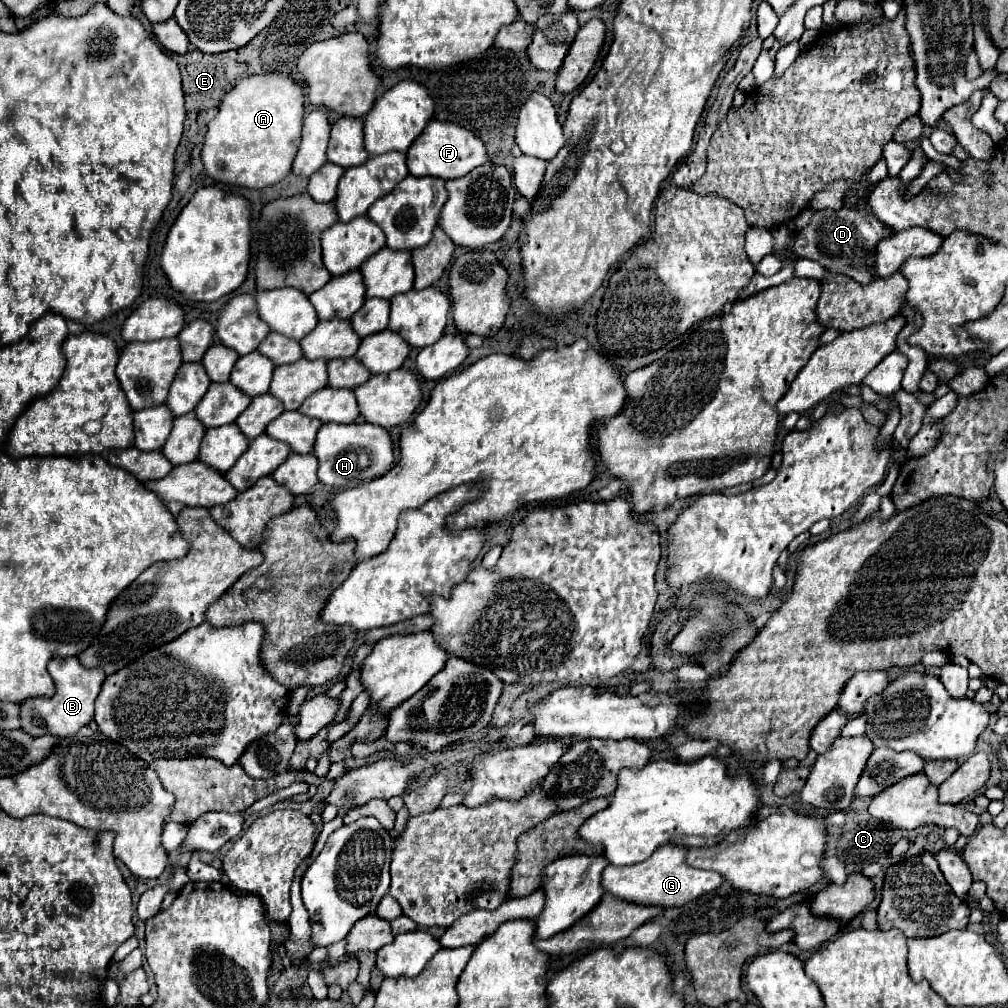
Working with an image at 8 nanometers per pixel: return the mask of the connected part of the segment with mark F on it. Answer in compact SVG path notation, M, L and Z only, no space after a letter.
M430 121L428 129L424 129L424 133L420 133L420 137L416 137L416 141L410 145L410 149L406 151L408 157L408 171L414 177L440 177L440 179L458 179L464 177L466 173L470 173L472 169L484 165L488 161L486 155L486 147L484 143L468 129L458 127L454 123L444 123L444 121Z

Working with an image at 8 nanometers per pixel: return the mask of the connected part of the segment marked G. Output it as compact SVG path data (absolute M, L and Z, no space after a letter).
M664 845L652 853L648 861L642 861L640 865L632 867L606 867L602 871L602 889L604 893L610 893L614 897L620 897L628 903L636 905L654 905L654 907L682 907L688 901L700 897L702 893L714 891L724 879L714 871L702 871L694 869L684 863L686 849L678 845Z

